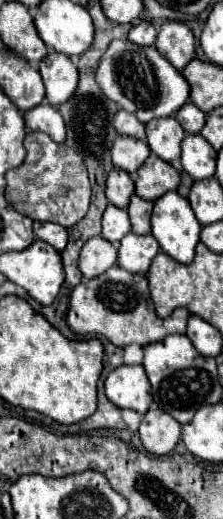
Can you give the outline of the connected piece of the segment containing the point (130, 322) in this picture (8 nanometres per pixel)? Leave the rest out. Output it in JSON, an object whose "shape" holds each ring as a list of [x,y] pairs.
{"shape":[[[116,265],[108,269],[104,275],[96,279],[84,279],[80,285],[74,287],[70,295],[68,325],[76,333],[104,335],[118,347],[126,347],[130,343],[138,343],[144,347],[164,339],[166,335],[184,333],[188,317],[190,313],[184,307],[180,307],[168,319],[158,317],[158,325],[156,325],[156,311],[154,311],[154,303],[150,301],[148,281],[142,275],[134,275]]]}

